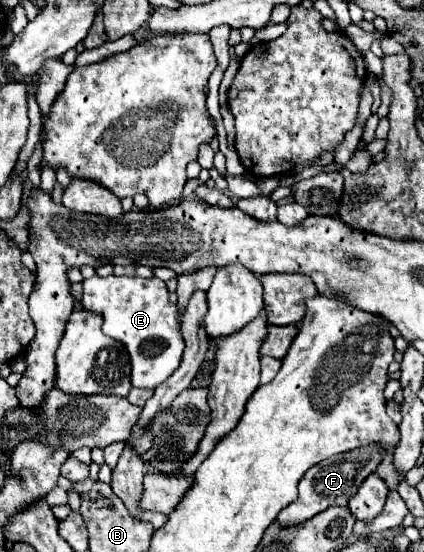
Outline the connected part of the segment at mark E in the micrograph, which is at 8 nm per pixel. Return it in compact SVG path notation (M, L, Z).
M94 275L90 279L84 279L84 295L80 303L86 311L100 313L104 319L102 331L126 347L130 355L134 387L156 389L156 385L164 383L170 373L178 369L184 351L184 339L180 337L176 305L170 303L164 281L156 277L140 279Z

